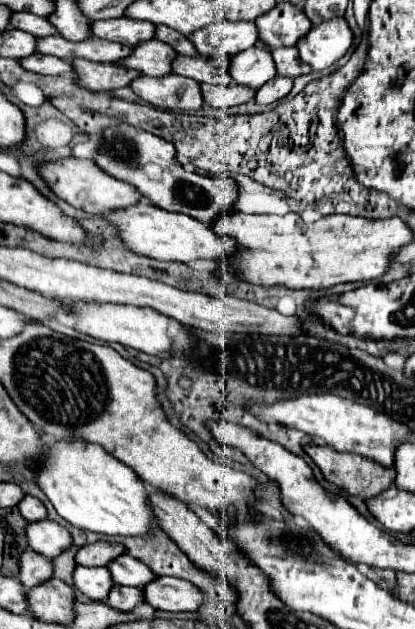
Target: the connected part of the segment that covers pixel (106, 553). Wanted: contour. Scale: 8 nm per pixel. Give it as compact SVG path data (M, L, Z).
M96 541L96 543L88 543L84 547L78 549L76 553L76 563L78 565L86 565L86 567L104 567L108 565L108 561L112 561L112 557L118 557L124 553L124 547L118 543L108 543L108 541Z

